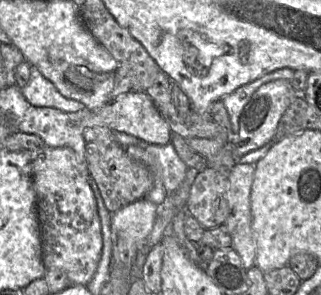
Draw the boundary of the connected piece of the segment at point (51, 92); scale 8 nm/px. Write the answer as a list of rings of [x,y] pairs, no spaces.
[[[31,66],[29,83],[21,92],[27,101],[36,107],[56,108],[67,114],[85,108],[81,102],[64,97],[35,66]]]

